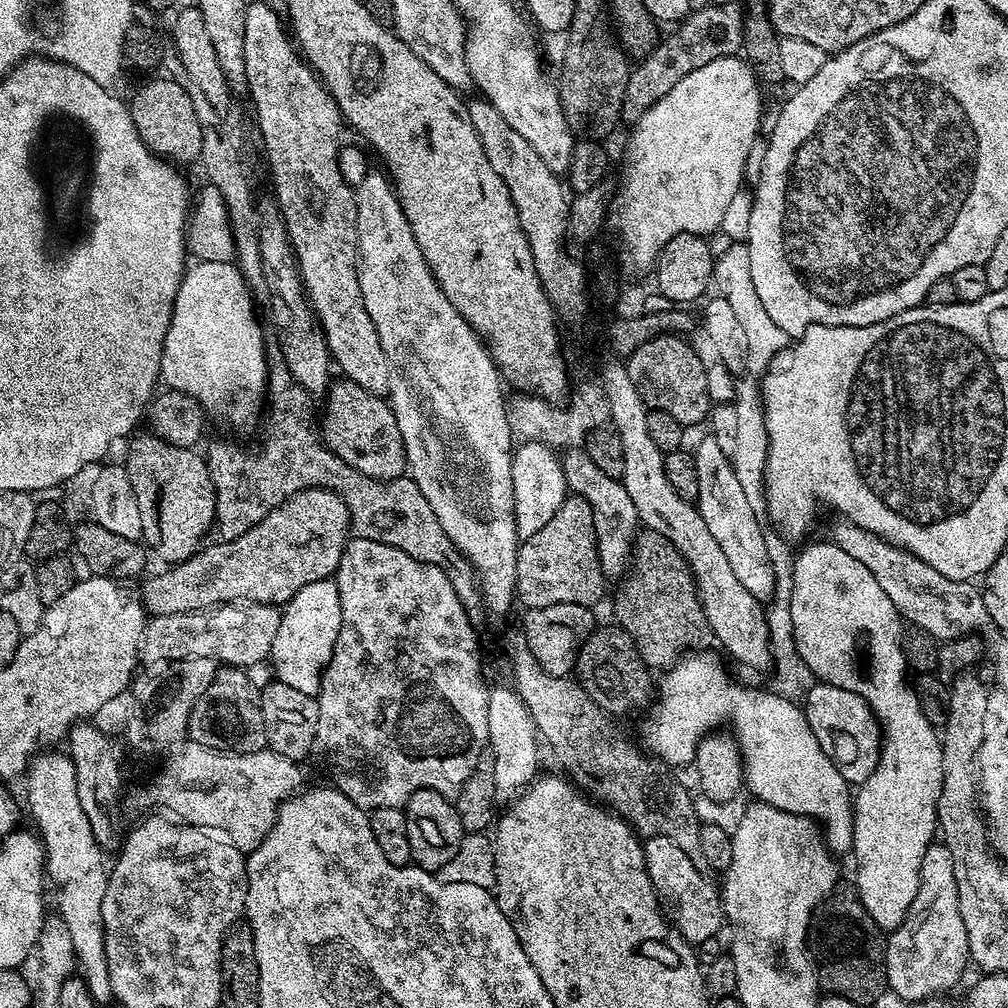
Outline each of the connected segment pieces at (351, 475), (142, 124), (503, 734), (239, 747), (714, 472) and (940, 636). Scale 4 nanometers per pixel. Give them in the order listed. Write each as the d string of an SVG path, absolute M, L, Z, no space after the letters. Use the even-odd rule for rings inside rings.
M272 342L267 345L268 353L268 386L266 389L266 416L268 412L268 425L264 428L264 441L260 444L260 449L257 452L251 452L248 448L243 448L240 444L212 444L206 451L206 459L208 462L208 473L212 479L214 486L214 494L216 495L216 522L214 525L215 531L220 531L218 534L220 540L233 540L242 534L246 534L254 526L258 526L258 522L262 522L262 518L266 518L266 514L270 514L272 510L278 506L282 506L282 502L286 502L294 494L298 494L307 488L328 488L332 492L337 492L342 498L342 502L346 502L346 510L350 517L350 532L353 537L361 540L373 540L374 542L386 542L386 546L394 546L398 550L406 550L406 554L410 554L412 558L418 558L420 562L433 564L438 566L446 574L446 578L450 582L450 586L454 586L454 594L458 594L458 598L462 602L462 606L468 611L468 616L474 621L479 621L480 612L482 613L482 593L476 575L476 569L472 567L472 563L465 558L459 550L450 542L450 537L447 536L446 530L442 530L442 525L438 523L438 518L434 514L434 510L430 510L430 502L426 502L426 498L422 498L422 490L418 490L418 486L411 478L401 478L399 480L375 480L366 474L362 474L358 470L354 470L354 466L350 466L346 462L342 462L342 458L338 458L336 452L331 452L327 444L324 443L321 433L318 431L318 424L312 421L312 400L313 397L304 389L301 384L294 382L294 378L290 374L290 370L286 366L286 362L282 358L282 350L279 343Z
M176 78L164 80L148 80L130 99L132 121L142 138L142 142L153 153L173 161L199 161L202 150L202 126L195 114L195 99L193 93Z
M493 687L488 694L488 748L492 761L490 767L494 774L494 790L500 802L516 800L525 788L536 778L540 764L542 744L522 698L511 687Z
M224 666L217 671L210 686L196 699L188 719L187 735L191 743L213 748L216 752L237 752L245 756L268 748L268 735L262 718L257 685L252 685L243 668Z
M704 434L694 447L694 466L698 466L698 498L694 503L702 514L702 522L706 522L722 554L726 554L738 582L742 582L756 600L771 601L776 591L776 575L766 550L765 529L760 529L758 513L750 510L750 502L738 483L738 474L734 474L731 459L711 434Z
M836 518L836 521L833 522L830 540L842 550L846 550L846 554L853 556L857 562L862 562L862 566L866 566L866 570L870 570L870 574L874 574L878 586L882 586L882 590L886 590L886 598L890 598L890 602L894 602L897 612L908 624L926 630L926 634L930 634L938 642L953 640L959 636L980 634L983 633L984 627L992 624L990 614L986 610L984 593L973 581L946 578L946 574L938 574L938 570L934 570L934 566L926 566L926 562L922 562L922 558L886 542L878 534L870 534L870 530L862 530L862 526L850 522L846 518Z

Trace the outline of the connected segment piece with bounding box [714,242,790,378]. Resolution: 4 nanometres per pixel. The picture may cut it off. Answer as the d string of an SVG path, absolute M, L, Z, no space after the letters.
M729 243L727 250L714 260L714 284L719 295L734 309L742 331L746 334L746 346L748 347L748 359L746 361L747 371L753 372L756 378L763 377L768 371L768 365L778 352L783 352L789 347L790 337L770 319L762 302L758 298L758 290L754 290L754 278L750 278L750 250L747 243Z

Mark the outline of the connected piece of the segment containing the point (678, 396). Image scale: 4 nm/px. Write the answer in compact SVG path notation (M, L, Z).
M658 335L649 340L642 346L638 346L636 350L627 357L626 367L630 374L630 382L634 382L634 386L638 390L638 394L648 405L649 409L657 408L666 414L670 414L674 418L678 418L678 422L685 426L691 424L700 424L709 419L710 401L708 399L708 369L705 361L700 361L700 356L688 344L680 344L682 342L679 335Z

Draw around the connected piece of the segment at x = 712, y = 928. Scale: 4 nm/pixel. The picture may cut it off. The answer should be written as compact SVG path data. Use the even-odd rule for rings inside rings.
M650 836L643 845L646 871L656 891L656 901L680 937L695 946L717 935L721 931L720 923L723 925L726 920L720 888L712 885L702 869L690 862L686 850L681 850L678 842L670 842L665 836Z

